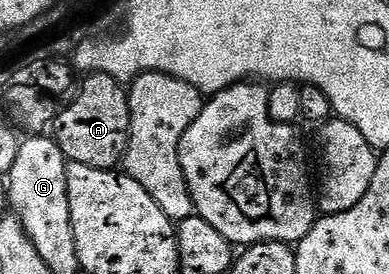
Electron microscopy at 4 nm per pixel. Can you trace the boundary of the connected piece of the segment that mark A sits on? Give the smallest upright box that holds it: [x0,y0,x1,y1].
[54,72,130,169]

